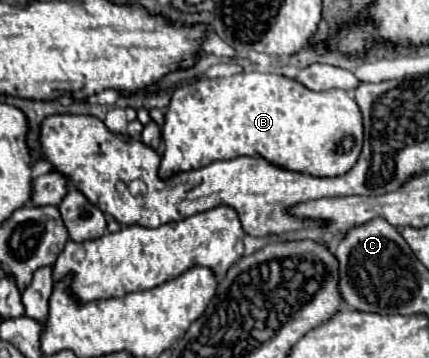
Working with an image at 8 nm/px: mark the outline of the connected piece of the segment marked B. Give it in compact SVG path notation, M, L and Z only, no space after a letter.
M242 72L228 78L200 80L194 84L180 86L170 100L166 122L162 126L162 140L166 144L160 176L166 178L170 172L184 172L202 168L214 160L230 160L240 156L262 156L276 167L288 171L314 176L340 176L357 164L362 150L362 114L355 99L344 90L314 92L302 86L298 80L290 80L278 74Z

